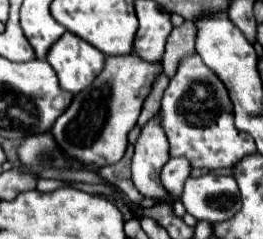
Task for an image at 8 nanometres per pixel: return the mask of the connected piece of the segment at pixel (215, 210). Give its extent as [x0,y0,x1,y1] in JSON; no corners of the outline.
[181,173,241,223]

